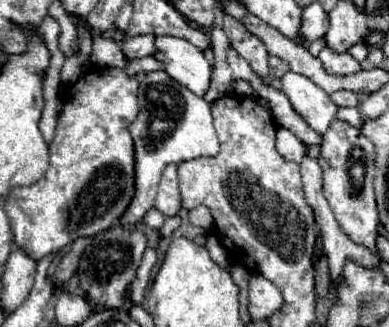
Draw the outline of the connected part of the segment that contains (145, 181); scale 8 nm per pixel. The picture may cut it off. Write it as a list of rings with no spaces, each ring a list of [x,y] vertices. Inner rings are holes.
[[[152,71],[144,77],[140,83],[138,105],[140,113],[130,125],[136,149],[136,195],[134,203],[130,203],[130,211],[120,219],[124,227],[132,227],[142,221],[144,213],[154,205],[160,175],[168,163],[182,163],[218,153],[218,137],[212,127],[210,105],[184,85],[170,79],[166,71]]]

